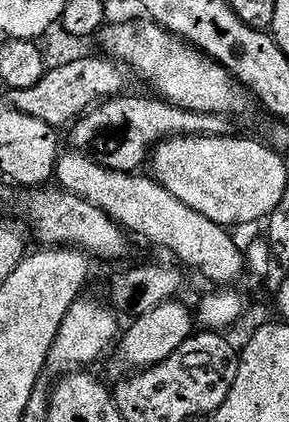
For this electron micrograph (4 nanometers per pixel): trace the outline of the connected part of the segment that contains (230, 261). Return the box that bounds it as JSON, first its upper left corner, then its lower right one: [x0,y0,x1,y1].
[54,153,245,284]

